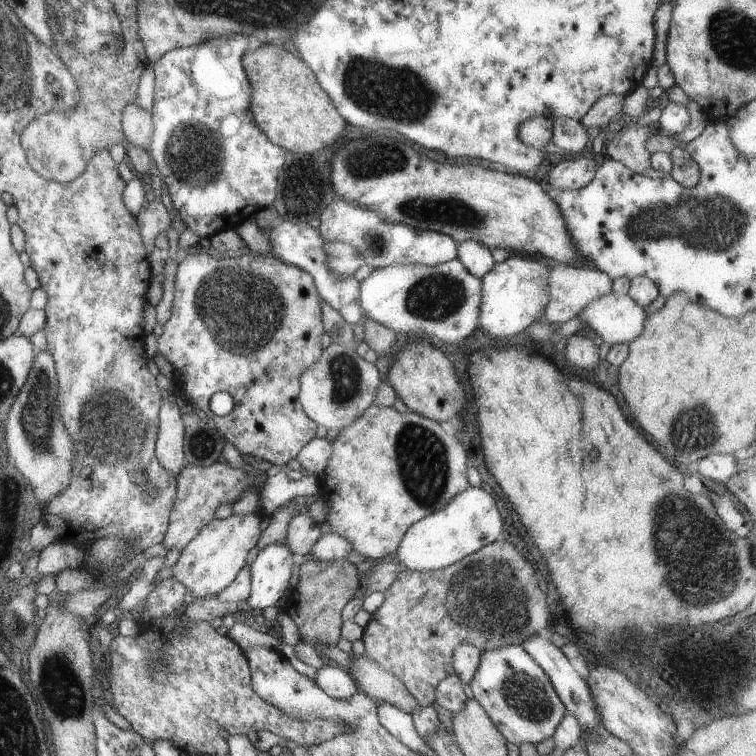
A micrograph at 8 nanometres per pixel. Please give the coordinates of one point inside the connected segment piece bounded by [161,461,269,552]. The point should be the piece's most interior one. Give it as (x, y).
(199, 491)

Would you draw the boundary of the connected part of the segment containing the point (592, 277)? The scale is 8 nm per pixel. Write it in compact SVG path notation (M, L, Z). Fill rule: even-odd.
M550 264L549 278L547 278L547 304L543 308L543 314L537 318L537 322L561 325L563 322L574 318L575 314L579 314L587 302L599 298L601 294L610 292L611 286L610 277L598 269L586 265Z

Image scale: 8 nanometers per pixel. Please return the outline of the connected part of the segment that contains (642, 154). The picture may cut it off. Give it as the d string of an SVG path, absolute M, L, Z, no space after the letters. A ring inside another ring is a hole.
M624 126L615 129L615 136L607 141L605 152L609 159L623 164L630 172L642 174L650 168L645 141L651 136L647 126Z

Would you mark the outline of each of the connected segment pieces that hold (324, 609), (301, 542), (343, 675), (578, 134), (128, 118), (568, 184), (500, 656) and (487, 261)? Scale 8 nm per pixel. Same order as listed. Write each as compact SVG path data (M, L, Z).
M307 560L297 568L299 578L297 586L289 593L285 604L285 614L293 620L300 639L305 640L315 650L317 644L336 646L337 640L342 635L343 621L341 610L343 606L355 596L359 588L361 574L355 565L345 560Z
M301 509L287 524L286 546L291 554L307 555L311 546L321 536L320 526Z
M322 665L315 670L314 683L327 696L342 699L357 693L355 682L345 669L339 666Z
M571 118L552 119L552 136L550 140L561 154L569 155L580 152L589 144L585 128Z
M133 101L123 108L121 121L125 146L134 145L147 150L152 138L151 112L141 109Z
M581 156L575 160L565 159L551 168L547 180L549 186L556 190L580 190L593 179L596 168L591 158Z
M515 644L482 652L470 687L473 699L485 710L505 741L513 745L536 745L551 737L559 720L567 714L547 674Z
M467 240L458 244L456 260L475 278L482 278L494 266L489 249L475 240Z

